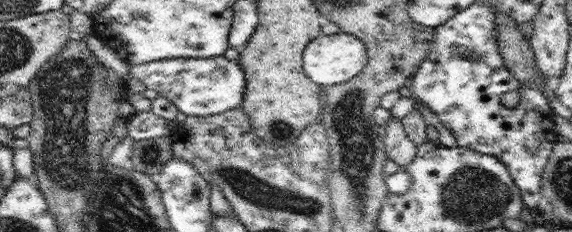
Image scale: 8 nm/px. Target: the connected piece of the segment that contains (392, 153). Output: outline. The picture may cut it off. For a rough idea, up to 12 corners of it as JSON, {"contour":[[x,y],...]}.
{"contour":[[391,116],[382,134],[385,154],[402,168],[417,145],[399,118]]}

